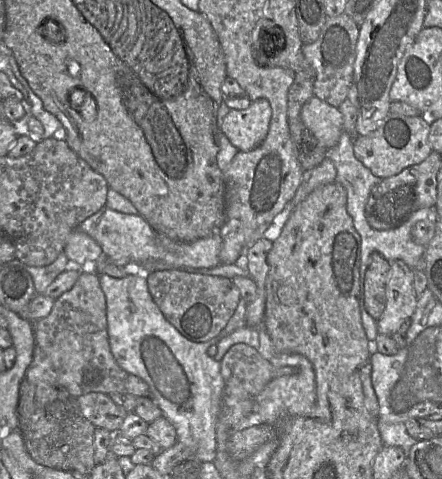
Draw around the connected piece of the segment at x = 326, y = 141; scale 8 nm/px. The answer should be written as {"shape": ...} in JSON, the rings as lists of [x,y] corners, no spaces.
{"shape":[[[315,96],[303,105],[301,120],[326,150],[333,148],[344,132],[343,116],[339,109]]]}

